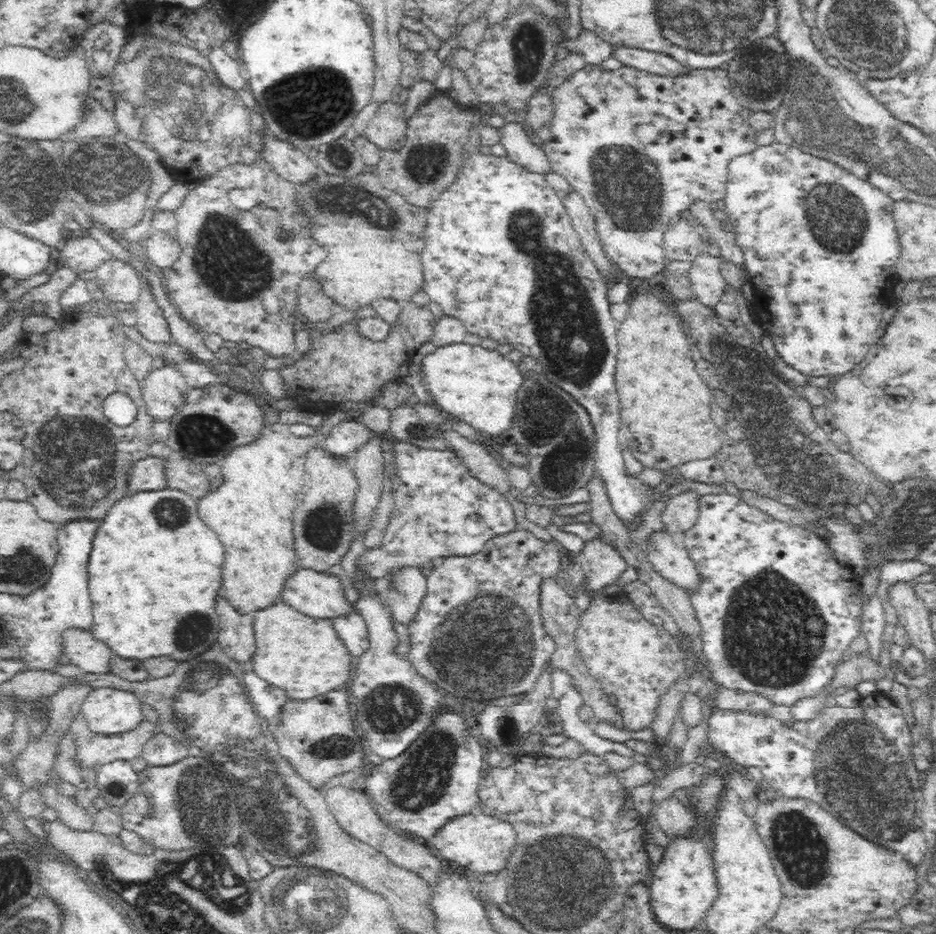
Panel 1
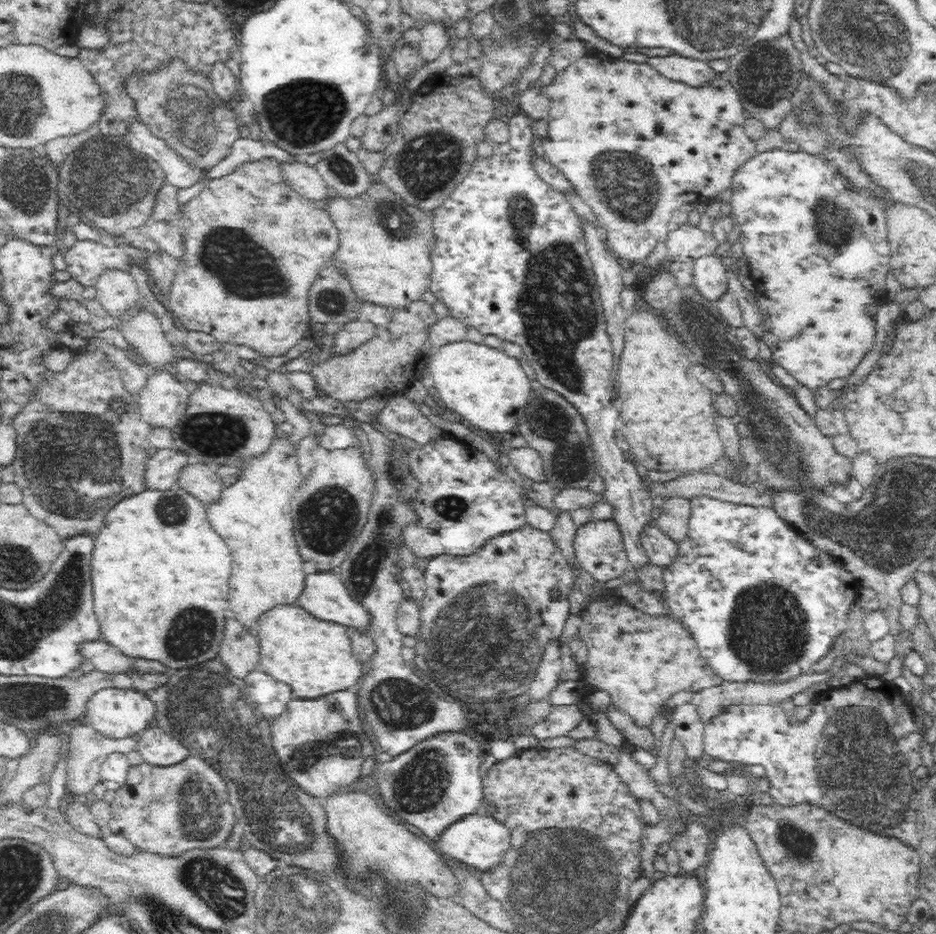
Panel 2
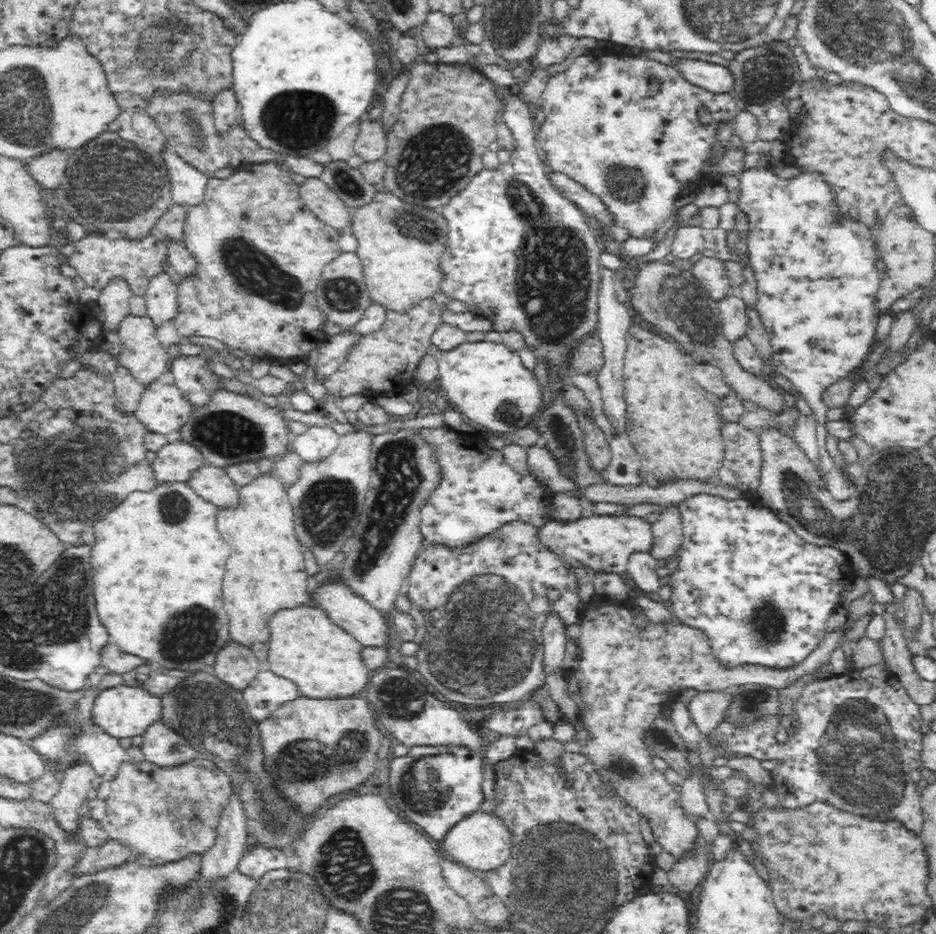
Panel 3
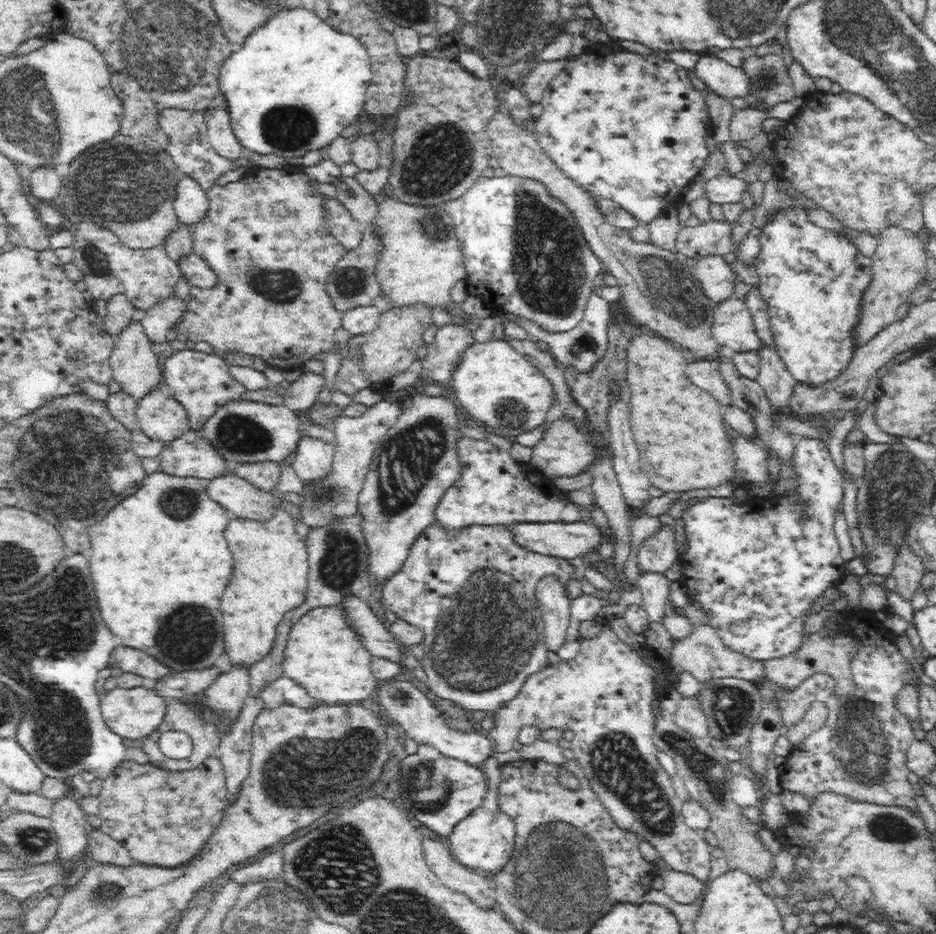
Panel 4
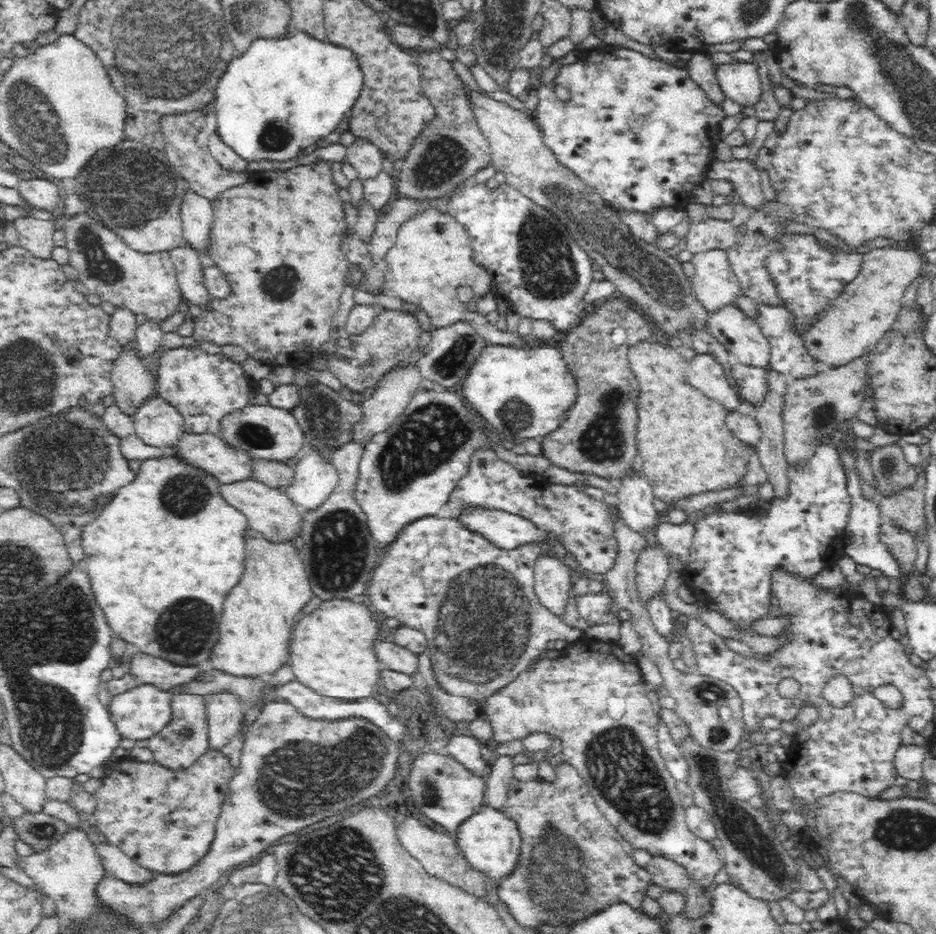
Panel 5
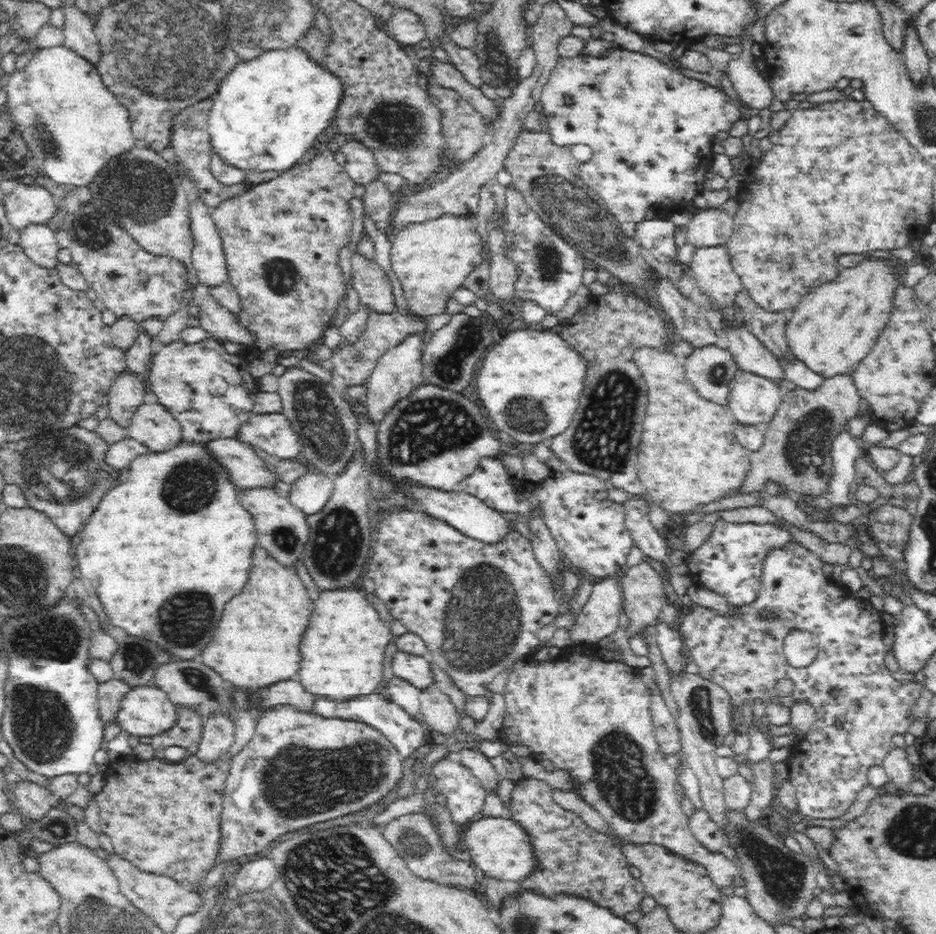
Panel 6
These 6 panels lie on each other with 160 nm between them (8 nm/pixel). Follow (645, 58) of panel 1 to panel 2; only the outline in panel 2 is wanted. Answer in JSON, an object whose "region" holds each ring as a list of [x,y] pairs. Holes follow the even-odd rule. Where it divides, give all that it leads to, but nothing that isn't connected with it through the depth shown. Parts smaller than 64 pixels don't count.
{"region":[[[669,55],[649,57],[646,62],[658,74],[676,82],[683,82],[689,86],[699,87],[716,76],[716,72],[708,63],[694,60],[687,56]]]}

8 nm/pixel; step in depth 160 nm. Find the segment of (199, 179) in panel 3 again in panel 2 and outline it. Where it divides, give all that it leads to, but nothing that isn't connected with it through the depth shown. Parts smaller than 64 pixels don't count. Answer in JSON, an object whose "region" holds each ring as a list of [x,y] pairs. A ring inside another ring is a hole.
{"region":[[[141,120],[132,122],[127,131],[124,137],[129,141],[130,147],[159,164],[165,174],[165,182],[184,188],[204,176],[204,170],[192,168],[184,162],[178,153],[167,145],[164,138],[154,134]]]}

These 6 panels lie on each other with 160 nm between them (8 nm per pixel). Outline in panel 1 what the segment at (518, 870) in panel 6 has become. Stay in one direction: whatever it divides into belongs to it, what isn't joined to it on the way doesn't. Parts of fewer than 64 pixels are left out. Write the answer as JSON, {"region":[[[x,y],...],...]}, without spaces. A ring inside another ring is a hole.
{"region":[[[485,811],[472,812],[450,819],[437,833],[430,838],[430,846],[434,846],[439,856],[443,856],[445,862],[452,860],[454,866],[465,866],[468,870],[474,870],[473,876],[482,874],[494,874],[507,868],[509,858],[516,850],[517,834],[514,825],[500,820]]]}

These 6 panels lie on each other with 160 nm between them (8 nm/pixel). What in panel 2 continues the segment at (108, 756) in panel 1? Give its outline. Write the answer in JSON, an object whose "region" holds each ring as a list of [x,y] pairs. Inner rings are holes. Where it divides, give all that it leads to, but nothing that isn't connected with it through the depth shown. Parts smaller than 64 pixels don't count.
{"region":[[[79,721],[71,723],[67,727],[68,744],[66,744],[67,751],[65,756],[68,756],[67,760],[67,778],[66,778],[66,790],[72,793],[72,795],[80,795],[83,797],[85,793],[89,793],[94,788],[94,785],[99,782],[99,772],[102,762],[106,760],[106,757],[112,753],[130,754],[130,752],[138,751],[138,745],[134,736],[111,739],[100,735],[98,731],[95,731],[88,724],[80,723]]]}

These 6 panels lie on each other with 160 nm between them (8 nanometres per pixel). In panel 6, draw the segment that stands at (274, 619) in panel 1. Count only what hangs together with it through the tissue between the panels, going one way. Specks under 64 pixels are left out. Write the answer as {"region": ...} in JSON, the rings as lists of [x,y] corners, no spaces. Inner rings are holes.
{"region":[[[330,590],[321,592],[314,602],[314,612],[310,622],[302,634],[300,642],[300,682],[310,694],[320,694],[323,697],[345,701],[358,696],[372,694],[382,682],[384,670],[384,648],[393,638],[389,623],[380,618],[376,608],[359,591]]]}

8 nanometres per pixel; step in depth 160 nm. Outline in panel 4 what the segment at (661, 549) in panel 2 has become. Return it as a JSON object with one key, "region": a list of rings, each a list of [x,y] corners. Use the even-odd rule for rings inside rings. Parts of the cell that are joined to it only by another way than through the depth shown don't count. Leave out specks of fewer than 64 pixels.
{"region":[[[574,520],[574,522],[549,522],[534,524],[517,524],[510,525],[510,529],[514,531],[518,543],[526,547],[528,550],[538,552],[546,556],[554,556],[573,560],[574,558],[586,558],[594,555],[594,552],[602,546],[602,544],[610,544],[616,546],[616,533],[611,533],[608,538],[604,538],[604,532],[600,526],[596,526],[593,520],[582,521]]]}

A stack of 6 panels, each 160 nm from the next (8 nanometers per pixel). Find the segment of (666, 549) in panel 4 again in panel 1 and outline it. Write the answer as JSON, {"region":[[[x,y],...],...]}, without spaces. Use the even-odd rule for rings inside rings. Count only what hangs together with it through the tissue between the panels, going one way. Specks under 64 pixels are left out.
{"region":[[[684,490],[665,503],[660,514],[664,530],[670,534],[677,531],[685,532],[696,524],[700,514],[700,506],[696,504],[694,496],[696,496],[694,490]]]}

